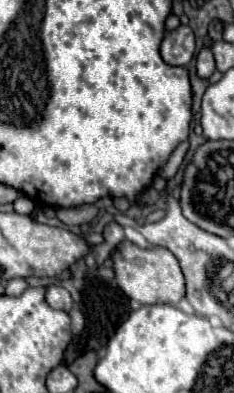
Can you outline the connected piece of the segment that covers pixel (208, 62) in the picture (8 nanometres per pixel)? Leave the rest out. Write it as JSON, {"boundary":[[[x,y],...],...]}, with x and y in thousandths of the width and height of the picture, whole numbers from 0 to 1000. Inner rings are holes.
{"boundary":[[[863,120],[855,135],[846,135],[846,145],[838,145],[838,155],[846,155],[846,191],[889,201],[889,191],[923,176],[915,170],[915,140],[906,140],[897,120]]]}

